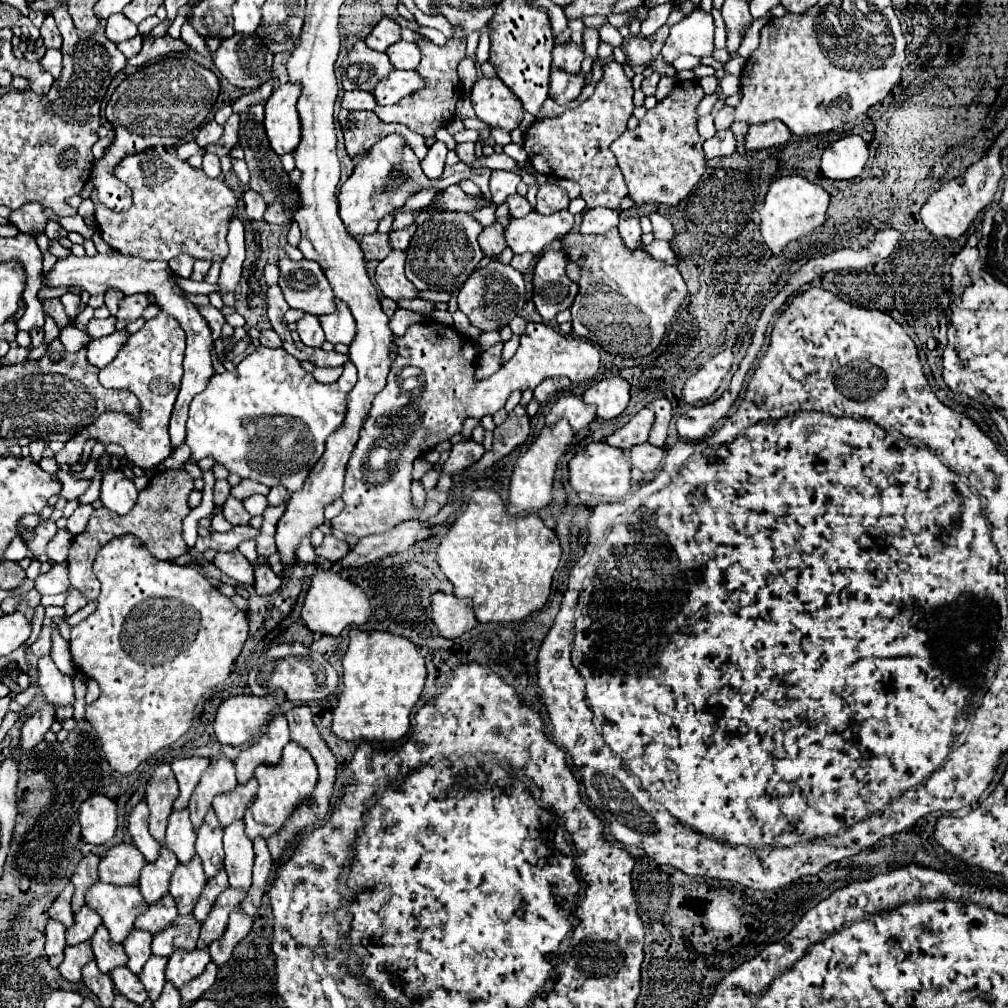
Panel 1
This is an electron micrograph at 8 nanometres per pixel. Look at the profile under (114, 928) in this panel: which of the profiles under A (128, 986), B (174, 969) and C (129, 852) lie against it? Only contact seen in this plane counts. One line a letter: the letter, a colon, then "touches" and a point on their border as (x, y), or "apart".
A: apart
B: apart
C: touches (117, 884)

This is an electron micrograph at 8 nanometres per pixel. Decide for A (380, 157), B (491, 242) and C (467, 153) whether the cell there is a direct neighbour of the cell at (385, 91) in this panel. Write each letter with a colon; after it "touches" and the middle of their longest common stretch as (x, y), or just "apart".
A: apart
B: apart
C: apart

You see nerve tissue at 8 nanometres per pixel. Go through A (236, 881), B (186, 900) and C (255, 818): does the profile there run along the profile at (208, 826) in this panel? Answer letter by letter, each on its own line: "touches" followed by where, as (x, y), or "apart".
A: touches (223, 847)
B: touches (202, 866)
C: apart

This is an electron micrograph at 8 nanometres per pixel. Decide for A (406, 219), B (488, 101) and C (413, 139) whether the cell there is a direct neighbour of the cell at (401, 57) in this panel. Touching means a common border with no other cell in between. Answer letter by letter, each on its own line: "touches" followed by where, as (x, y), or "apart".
A: apart
B: apart
C: apart

